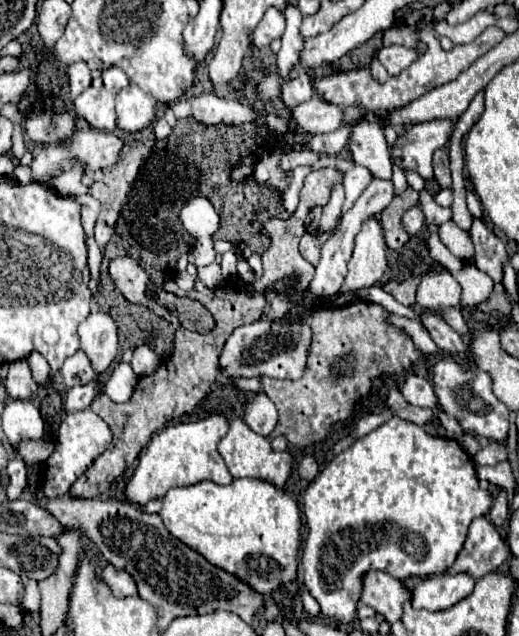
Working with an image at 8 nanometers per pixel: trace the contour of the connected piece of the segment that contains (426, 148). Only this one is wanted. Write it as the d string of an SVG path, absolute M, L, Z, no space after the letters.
M434 119L418 123L406 131L406 137L404 135L398 137L396 127L386 120L383 121L382 127L389 150L394 147L396 163L402 169L416 169L424 181L432 179L432 153L448 145L454 123L450 119Z

